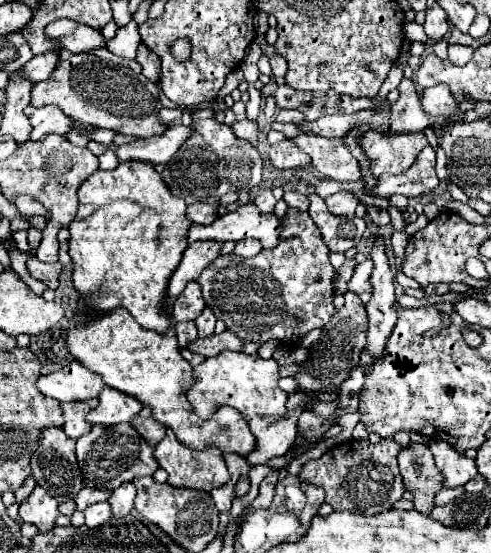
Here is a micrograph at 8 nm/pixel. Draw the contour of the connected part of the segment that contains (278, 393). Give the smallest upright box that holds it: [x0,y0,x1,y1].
[187,351,287,421]

